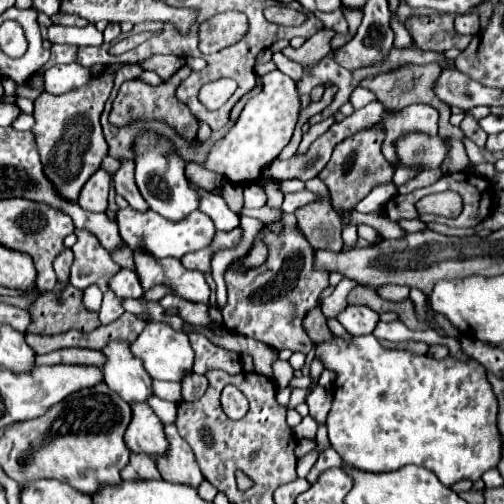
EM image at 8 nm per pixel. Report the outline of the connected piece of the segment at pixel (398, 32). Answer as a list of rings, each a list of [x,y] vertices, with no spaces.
[[[392,18],[392,30],[394,30],[394,44],[396,46],[410,46],[412,44],[412,38],[410,38],[408,30],[404,28],[404,24],[396,22],[394,18]]]

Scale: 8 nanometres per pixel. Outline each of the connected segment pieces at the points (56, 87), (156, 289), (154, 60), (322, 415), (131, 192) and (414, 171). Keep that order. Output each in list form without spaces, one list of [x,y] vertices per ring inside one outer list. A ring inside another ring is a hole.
[[[60,64],[47,70],[47,83],[44,83],[45,91],[50,94],[64,94],[70,90],[76,90],[92,80],[92,74],[88,68],[80,64]]]
[[[160,284],[157,286],[154,286],[150,290],[144,293],[143,297],[146,298],[147,300],[160,300],[166,295],[171,294],[172,291],[169,287],[166,285]]]
[[[150,56],[148,60],[138,62],[142,70],[154,70],[162,80],[168,80],[172,74],[176,74],[176,70],[180,70],[182,66],[186,66],[186,60],[180,56]]]
[[[316,386],[312,390],[312,394],[306,398],[306,404],[310,406],[310,416],[318,424],[322,424],[326,420],[326,416],[328,416],[330,406],[332,406],[332,392],[326,390],[326,388],[322,388],[322,386]]]
[[[122,160],[122,166],[120,170],[114,174],[114,184],[116,184],[116,192],[120,196],[126,198],[126,202],[138,210],[138,212],[146,212],[148,210],[148,204],[144,202],[136,182],[134,182],[134,162],[130,160]]]
[[[406,166],[399,167],[395,169],[394,175],[392,177],[392,181],[396,186],[401,186],[406,183],[408,180],[414,178],[419,173],[419,167],[417,166]]]

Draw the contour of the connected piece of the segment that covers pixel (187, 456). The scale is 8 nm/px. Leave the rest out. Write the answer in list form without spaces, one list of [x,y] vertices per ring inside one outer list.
[[[174,424],[164,426],[164,432],[168,436],[170,450],[164,458],[156,458],[162,478],[168,482],[182,482],[198,488],[204,476],[200,472],[200,466],[196,466],[196,456],[192,454],[192,448],[180,438]]]

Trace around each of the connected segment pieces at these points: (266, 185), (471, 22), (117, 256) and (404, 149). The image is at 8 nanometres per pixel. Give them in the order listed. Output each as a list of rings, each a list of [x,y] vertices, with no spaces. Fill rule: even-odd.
[[[258,180],[256,182],[262,190],[264,190],[264,194],[266,194],[266,206],[270,206],[270,208],[280,208],[280,204],[282,204],[282,198],[284,198],[284,194],[282,194],[282,190],[280,190],[280,180]]]
[[[466,14],[466,16],[456,16],[456,32],[458,34],[478,34],[480,32],[480,16],[476,14]]]
[[[122,242],[120,250],[114,250],[114,252],[112,252],[112,260],[114,260],[114,262],[120,266],[120,268],[130,268],[130,270],[136,270],[132,250],[128,250],[126,242]]]
[[[408,134],[398,140],[398,166],[422,164],[424,170],[438,168],[446,154],[446,142],[440,136],[428,138],[424,134]]]

